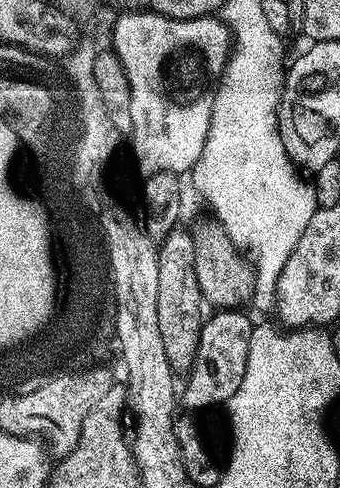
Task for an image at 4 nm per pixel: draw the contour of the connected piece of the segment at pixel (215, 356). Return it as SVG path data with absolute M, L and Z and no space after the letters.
M222 308L214 315L207 317L202 323L200 332L200 344L196 348L196 356L192 368L185 375L186 387L180 390L180 402L185 409L190 412L202 412L209 406L218 406L229 403L232 396L236 396L236 388L240 388L240 380L244 380L244 368L248 368L248 340L252 336L255 323L250 322L250 318L238 308Z

